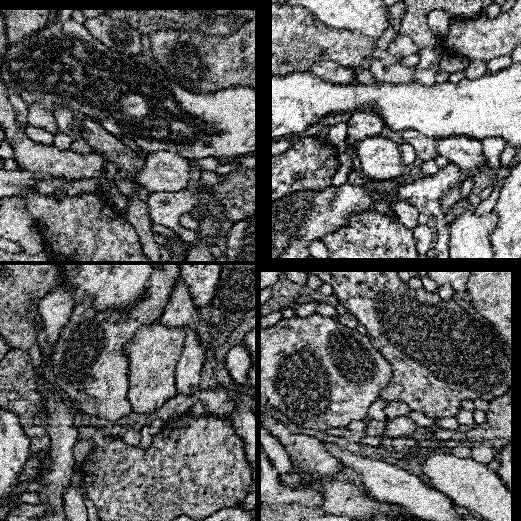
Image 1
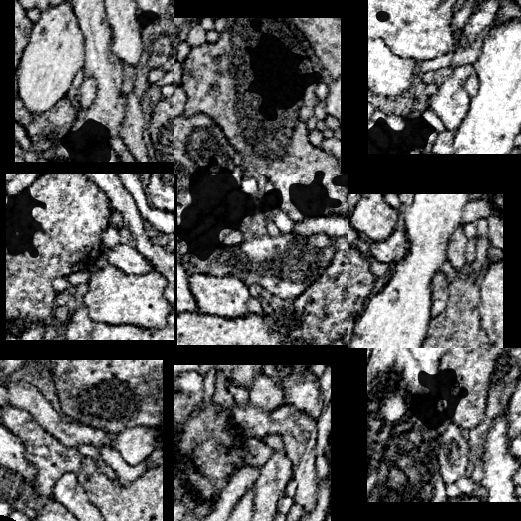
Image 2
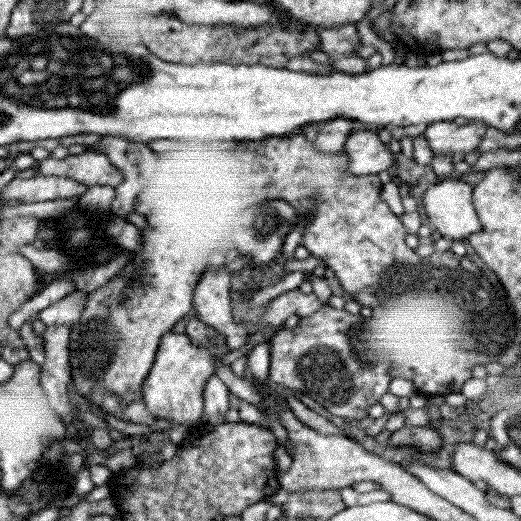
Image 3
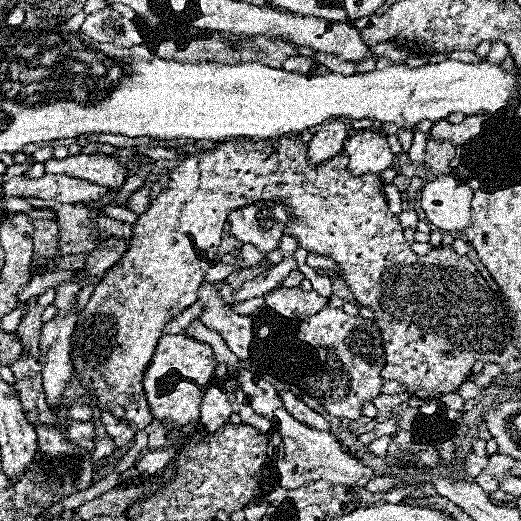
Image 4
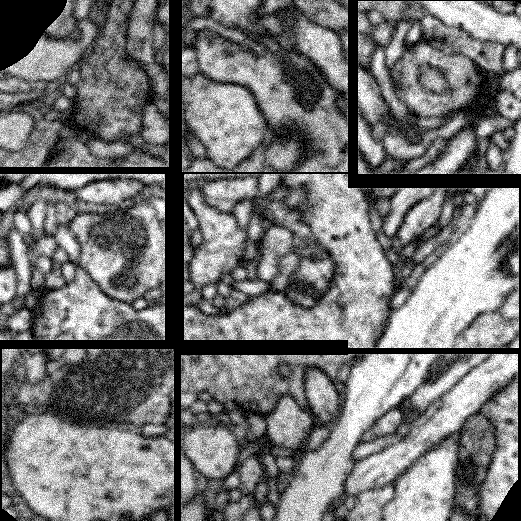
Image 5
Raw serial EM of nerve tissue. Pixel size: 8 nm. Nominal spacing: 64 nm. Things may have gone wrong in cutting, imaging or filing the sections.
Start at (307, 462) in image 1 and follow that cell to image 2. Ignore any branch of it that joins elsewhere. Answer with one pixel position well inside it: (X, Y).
(131, 129)

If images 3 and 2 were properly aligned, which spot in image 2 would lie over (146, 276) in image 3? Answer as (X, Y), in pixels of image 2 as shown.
(193, 382)

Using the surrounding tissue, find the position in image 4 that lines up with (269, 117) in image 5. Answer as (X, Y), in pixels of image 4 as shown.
(147, 341)

